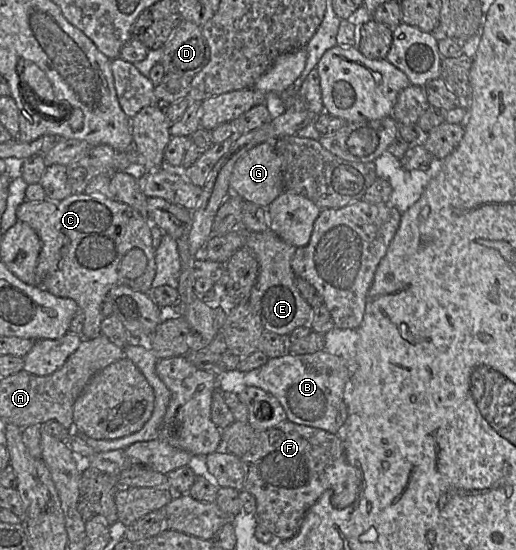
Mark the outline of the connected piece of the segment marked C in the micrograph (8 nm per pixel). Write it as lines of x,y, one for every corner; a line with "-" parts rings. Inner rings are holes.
74,193
60,201
25,200
17,207
16,217
32,227
41,240
36,265
38,285
55,296
73,299
83,312
82,338
101,334
101,304
113,287
122,284
142,293
150,292
156,275
153,226
129,205
101,194
-
132,248
144,252
147,267
136,279
120,277
120,262

